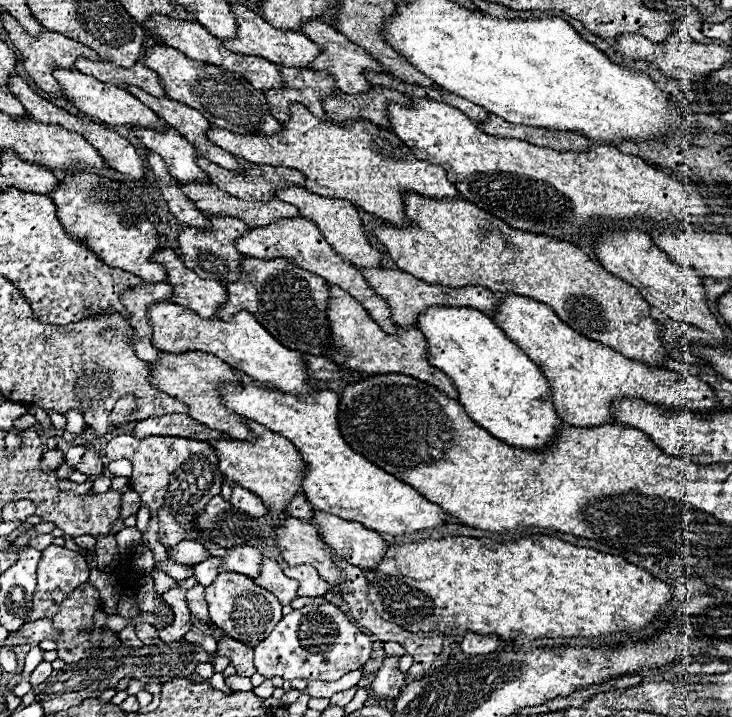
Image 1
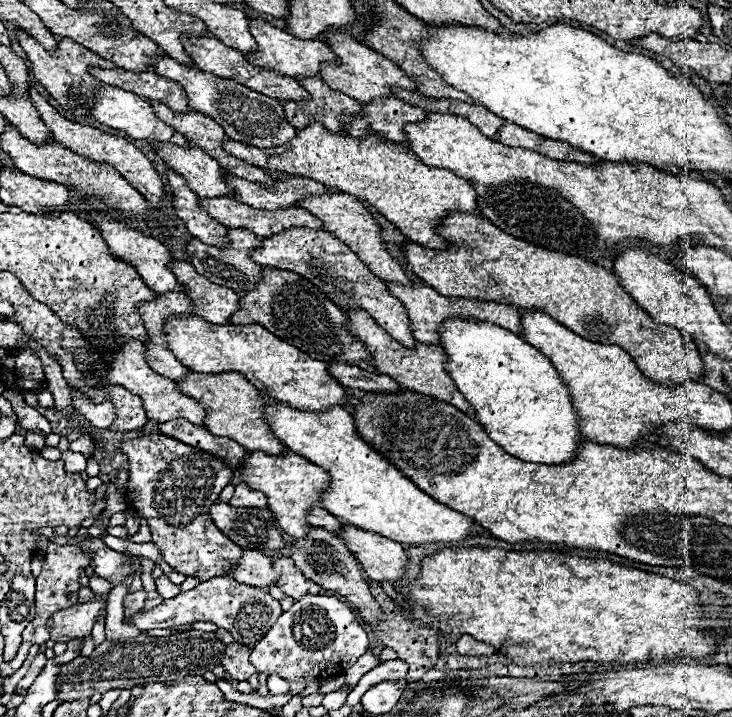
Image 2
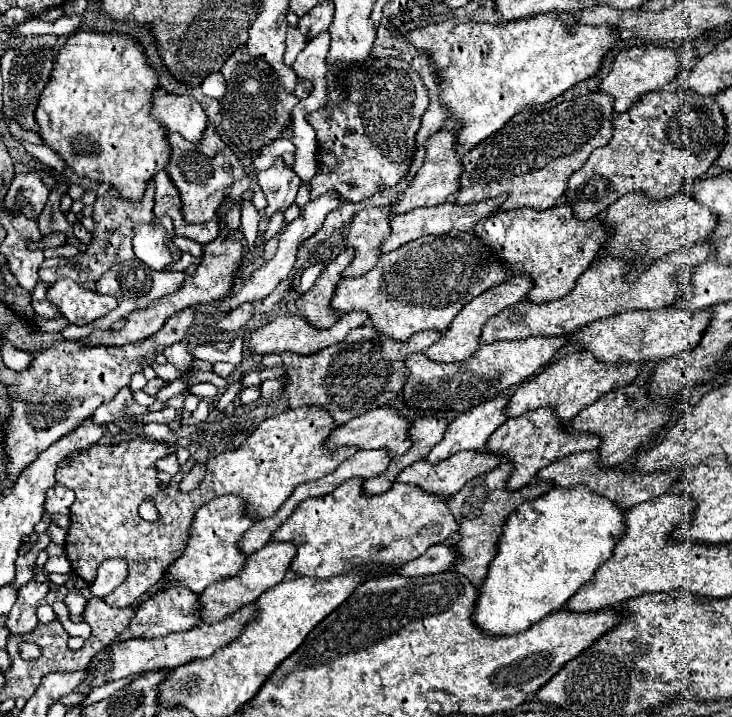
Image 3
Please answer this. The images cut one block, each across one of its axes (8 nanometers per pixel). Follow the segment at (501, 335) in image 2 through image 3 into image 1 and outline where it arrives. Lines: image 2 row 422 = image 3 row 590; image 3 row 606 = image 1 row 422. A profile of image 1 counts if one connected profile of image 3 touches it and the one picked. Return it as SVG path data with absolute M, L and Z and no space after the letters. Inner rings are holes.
M430 306L422 310L422 314L416 318L416 326L428 340L428 362L448 374L458 392L458 404L478 426L488 430L492 436L504 440L506 444L526 450L544 448L548 446L548 442L552 442L562 420L552 406L550 386L538 366L494 326L490 316L476 308Z

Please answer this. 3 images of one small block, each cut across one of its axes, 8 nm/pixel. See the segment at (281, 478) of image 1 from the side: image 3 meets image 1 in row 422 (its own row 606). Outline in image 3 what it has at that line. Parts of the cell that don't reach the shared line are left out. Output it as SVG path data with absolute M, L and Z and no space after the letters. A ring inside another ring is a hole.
M248 604L242 610L238 610L236 614L232 614L216 624L200 624L200 626L190 628L186 632L174 632L174 634L162 636L162 638L150 638L150 640L148 638L132 638L132 640L116 642L110 648L112 668L108 670L108 680L118 680L118 678L126 678L130 674L152 672L152 670L160 670L160 668L178 668L194 658L208 658L216 650L234 642L236 636L242 634L242 628L256 618L256 614L258 614L258 606Z

